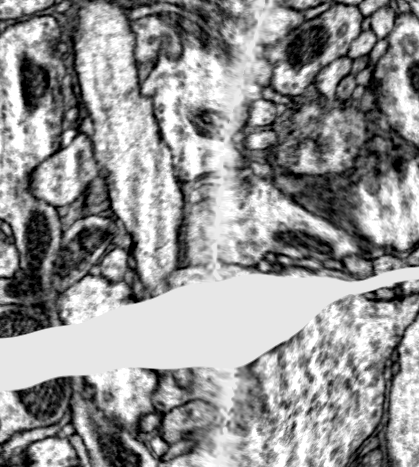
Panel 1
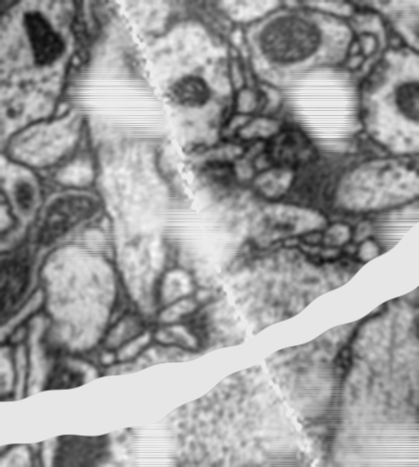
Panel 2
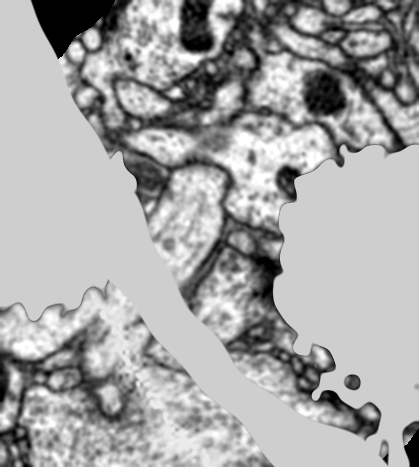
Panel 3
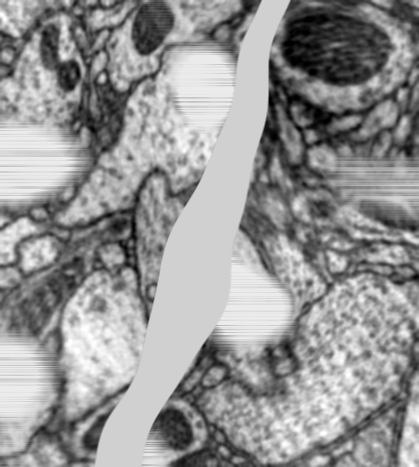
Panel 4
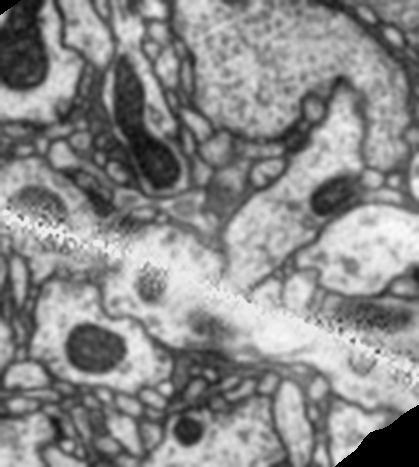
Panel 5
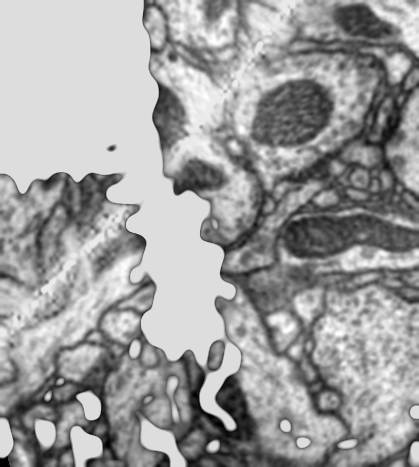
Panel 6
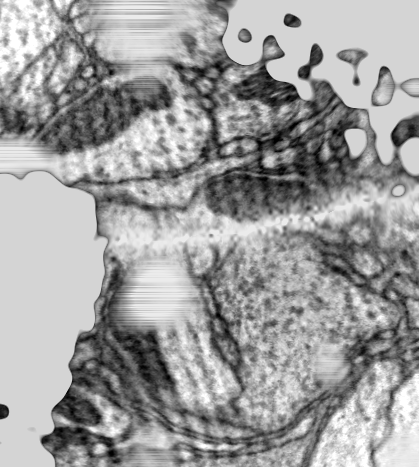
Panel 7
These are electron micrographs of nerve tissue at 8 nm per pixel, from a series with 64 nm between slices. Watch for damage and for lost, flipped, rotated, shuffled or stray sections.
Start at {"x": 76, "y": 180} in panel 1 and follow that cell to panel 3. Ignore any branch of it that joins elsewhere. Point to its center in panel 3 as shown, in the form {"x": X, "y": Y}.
{"x": 142, "y": 102}

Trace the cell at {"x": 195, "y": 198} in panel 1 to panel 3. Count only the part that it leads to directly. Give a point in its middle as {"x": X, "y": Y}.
{"x": 241, "y": 241}

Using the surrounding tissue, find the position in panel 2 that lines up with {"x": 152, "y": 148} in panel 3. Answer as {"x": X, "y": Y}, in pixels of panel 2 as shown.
{"x": 70, "y": 183}

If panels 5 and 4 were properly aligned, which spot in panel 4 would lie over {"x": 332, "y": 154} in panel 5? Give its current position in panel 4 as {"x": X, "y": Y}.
{"x": 252, "y": 364}

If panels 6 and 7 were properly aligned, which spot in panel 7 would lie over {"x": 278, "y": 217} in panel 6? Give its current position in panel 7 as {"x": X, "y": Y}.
{"x": 218, "y": 169}

